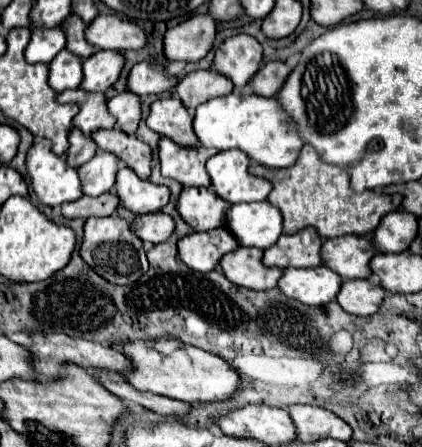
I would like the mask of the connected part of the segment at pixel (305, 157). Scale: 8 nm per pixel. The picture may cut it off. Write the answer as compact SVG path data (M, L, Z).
M304 146L300 158L290 168L270 170L268 166L258 166L258 162L250 162L248 168L252 174L270 178L274 190L270 192L268 200L282 212L284 216L284 232L296 234L306 226L314 226L322 238L338 238L344 234L358 234L366 236L374 232L378 222L388 214L400 208L402 196L382 194L382 192L362 192L356 194L350 186L348 170L342 166L334 166L322 162L318 152L312 146Z

